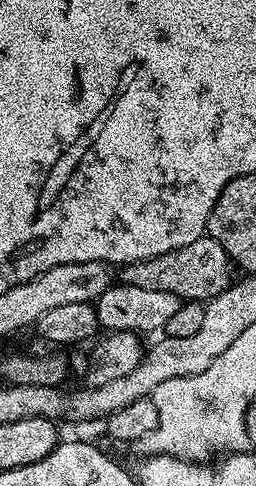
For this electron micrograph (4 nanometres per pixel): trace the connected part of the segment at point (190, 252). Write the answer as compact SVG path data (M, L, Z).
M204 235L185 247L174 249L165 255L157 255L150 261L134 261L132 265L122 266L117 277L124 285L169 291L183 301L206 303L232 285L231 269L233 270L233 262L225 247L221 247L221 243L217 243L212 237Z

